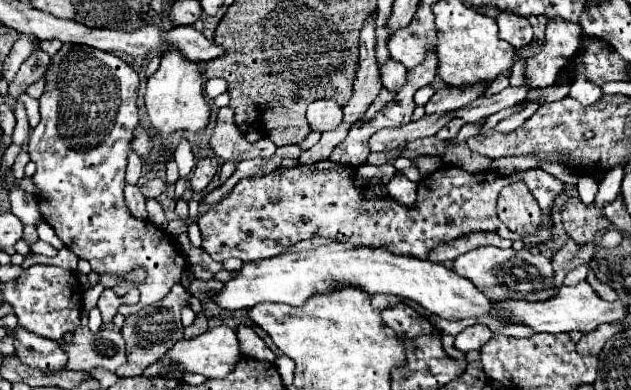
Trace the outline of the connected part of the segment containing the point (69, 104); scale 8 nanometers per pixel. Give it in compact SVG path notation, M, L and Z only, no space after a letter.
M63 44L63 48L51 58L47 68L47 84L45 92L39 98L41 104L41 122L35 126L27 152L31 160L37 164L37 172L33 176L35 182L35 200L39 204L39 212L43 220L55 230L55 234L63 240L63 244L73 250L81 260L87 260L97 274L127 274L139 266L147 270L147 280L141 284L121 282L113 288L117 296L125 296L131 288L139 288L141 302L135 306L121 306L119 312L123 316L137 314L141 308L163 300L175 284L181 282L181 276L187 268L187 260L181 254L179 246L173 242L169 234L151 224L149 220L137 220L131 216L125 206L123 188L125 188L125 170L127 156L131 152L133 130L139 124L137 116L137 90L139 78L129 64L109 52L85 48L79 44Z

